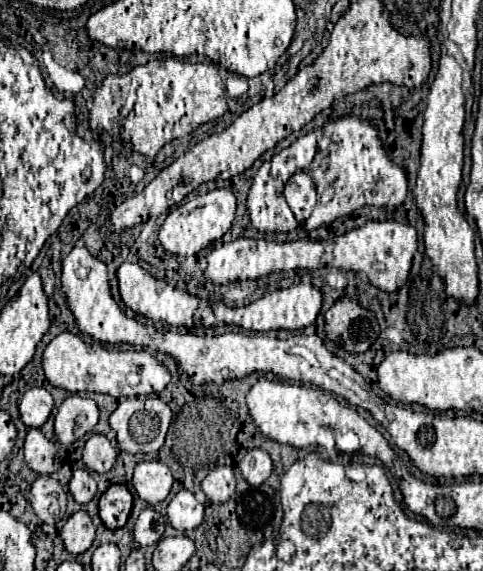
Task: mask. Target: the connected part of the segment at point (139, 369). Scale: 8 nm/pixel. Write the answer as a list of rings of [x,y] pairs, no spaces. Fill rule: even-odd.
[[[60,333],[56,335],[42,355],[42,369],[50,385],[66,389],[70,393],[94,391],[106,393],[112,397],[140,397],[150,393],[160,393],[170,383],[168,369],[146,351],[114,351],[100,345],[88,347],[78,335]],[[86,375],[92,375],[92,381],[86,381]]]

